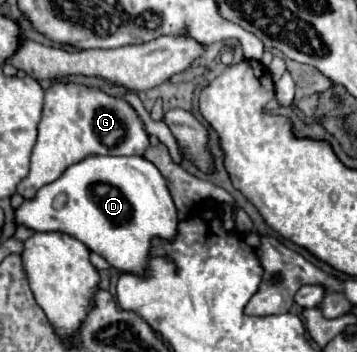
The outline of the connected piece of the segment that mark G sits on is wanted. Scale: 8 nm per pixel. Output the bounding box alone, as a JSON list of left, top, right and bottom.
[16,81,148,199]

